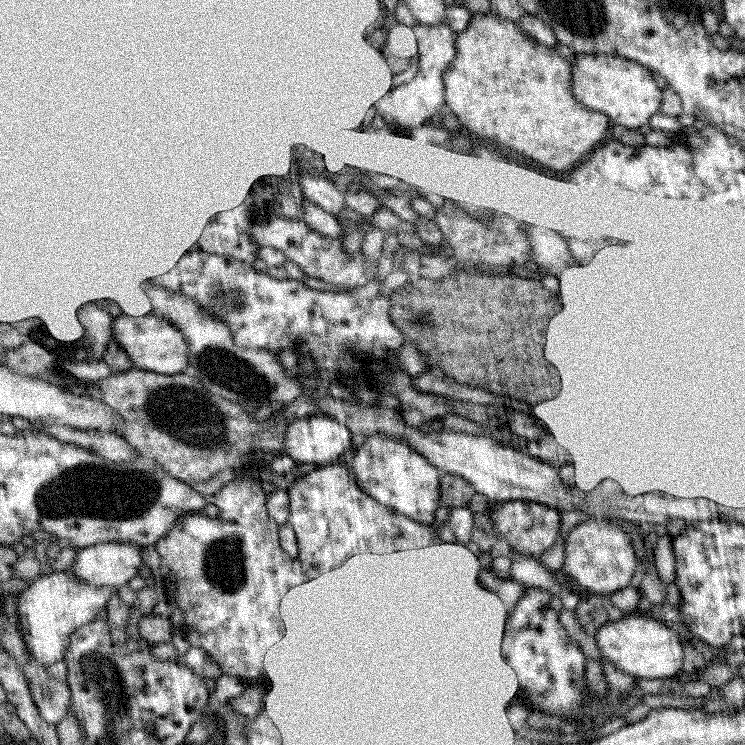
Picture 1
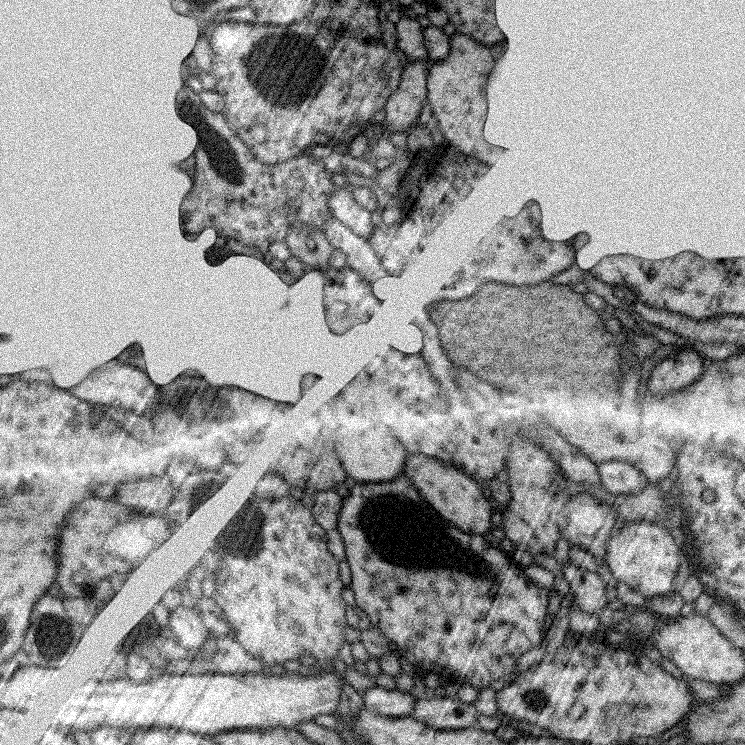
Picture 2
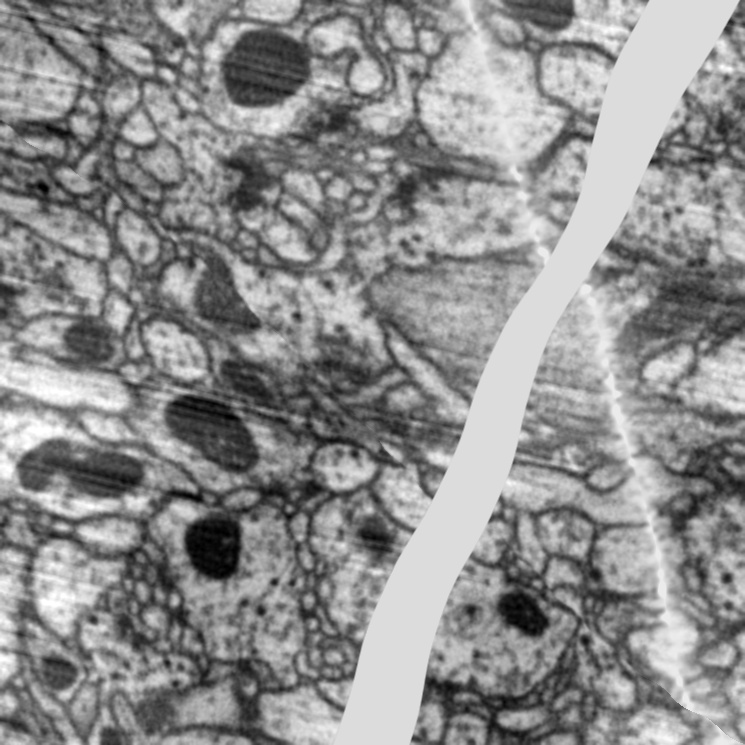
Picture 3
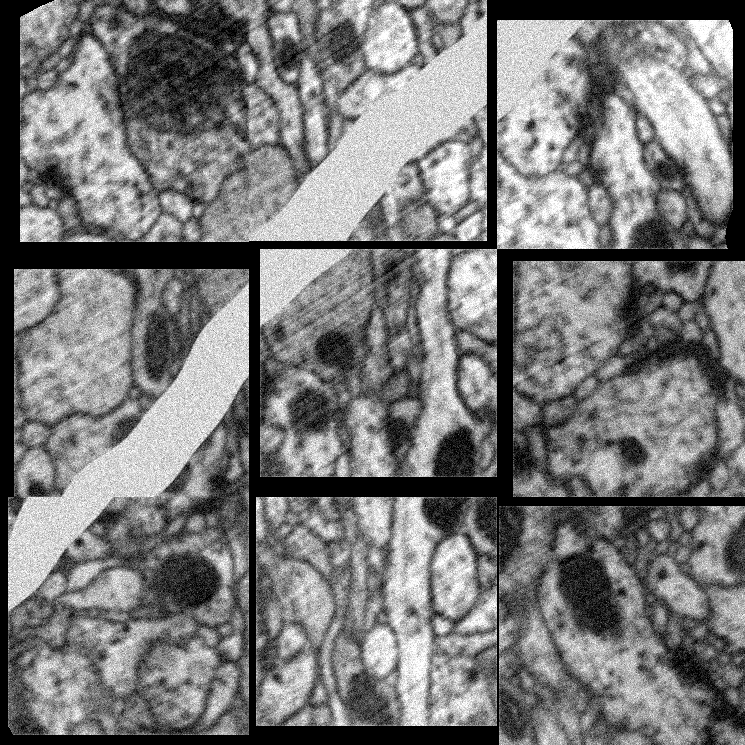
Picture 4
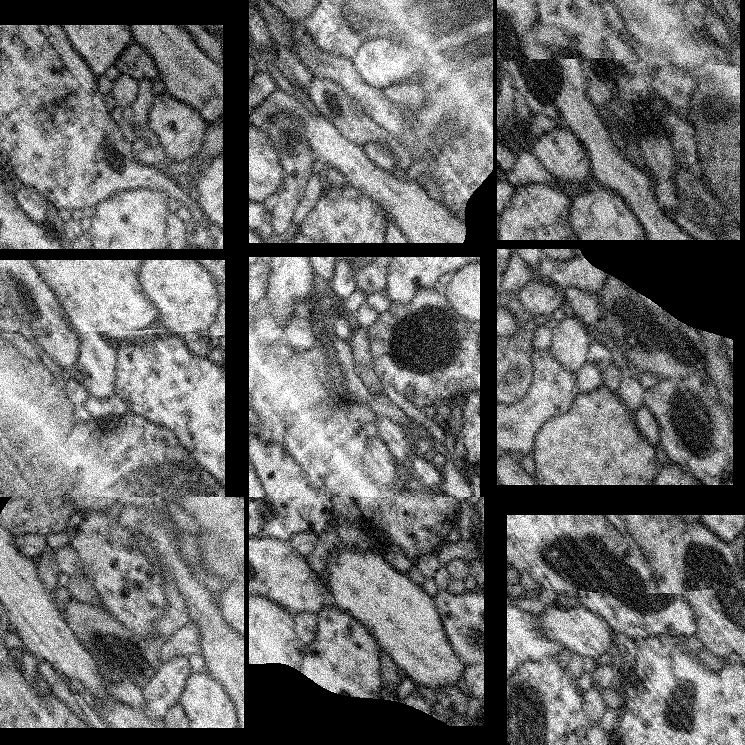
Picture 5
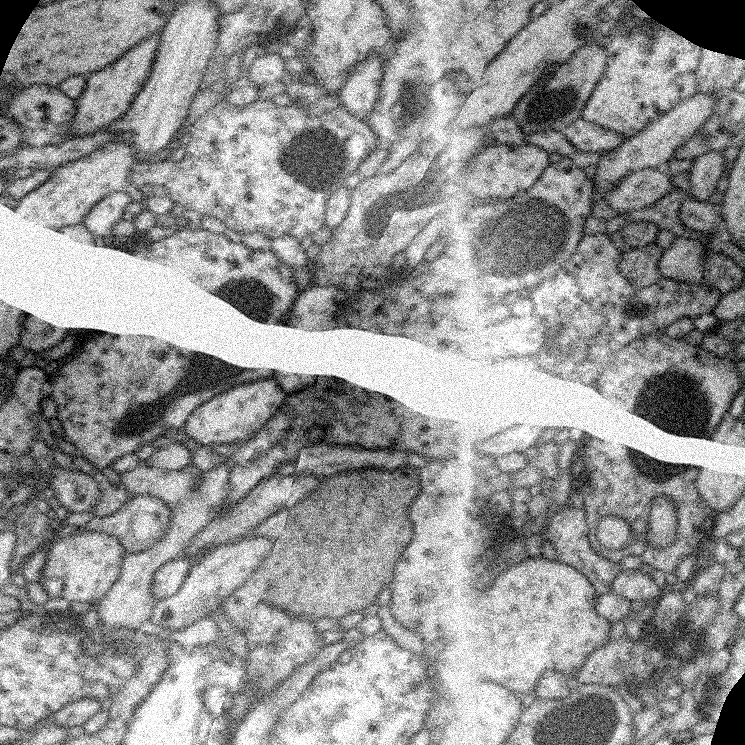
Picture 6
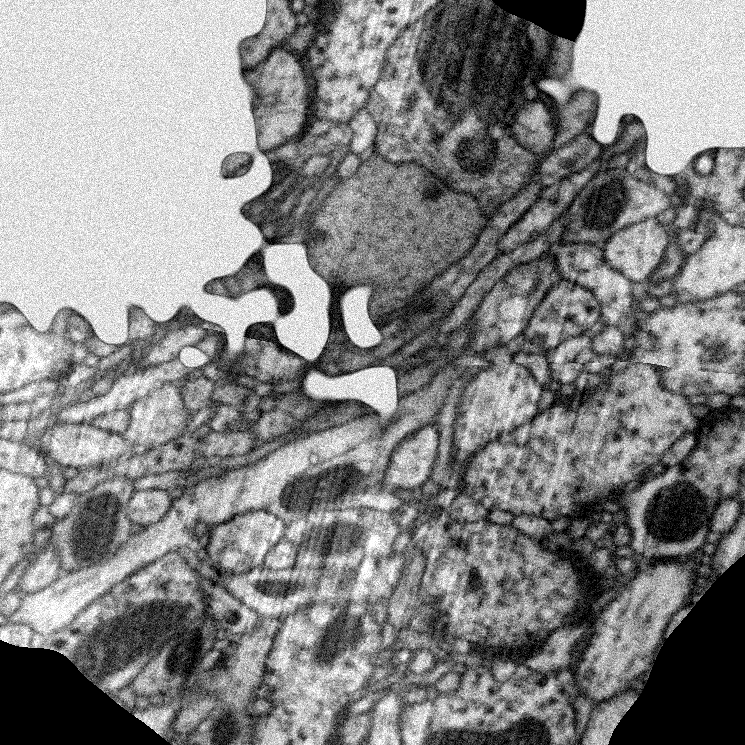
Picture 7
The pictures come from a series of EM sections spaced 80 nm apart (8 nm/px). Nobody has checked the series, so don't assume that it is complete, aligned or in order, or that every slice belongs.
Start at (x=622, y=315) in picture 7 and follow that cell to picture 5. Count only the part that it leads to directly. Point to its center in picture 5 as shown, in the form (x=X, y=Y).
(x=261, y=85)

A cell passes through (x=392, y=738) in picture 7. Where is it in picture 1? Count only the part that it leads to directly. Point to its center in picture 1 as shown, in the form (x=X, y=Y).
(x=104, y=565)

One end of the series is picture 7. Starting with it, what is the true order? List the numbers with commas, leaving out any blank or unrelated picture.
7, 4, 5, 1, 3, 6, 2

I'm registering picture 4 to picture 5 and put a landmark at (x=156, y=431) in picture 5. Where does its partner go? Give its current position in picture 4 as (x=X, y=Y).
(x=147, y=155)

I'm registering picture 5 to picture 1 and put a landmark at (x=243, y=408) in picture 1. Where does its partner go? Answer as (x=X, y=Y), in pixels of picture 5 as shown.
(x=524, y=94)

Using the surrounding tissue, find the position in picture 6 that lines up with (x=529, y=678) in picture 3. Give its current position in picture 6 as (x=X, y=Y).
(x=67, y=408)

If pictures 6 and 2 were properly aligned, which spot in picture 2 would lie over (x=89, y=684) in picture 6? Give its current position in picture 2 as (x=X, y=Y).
(x=743, y=500)

